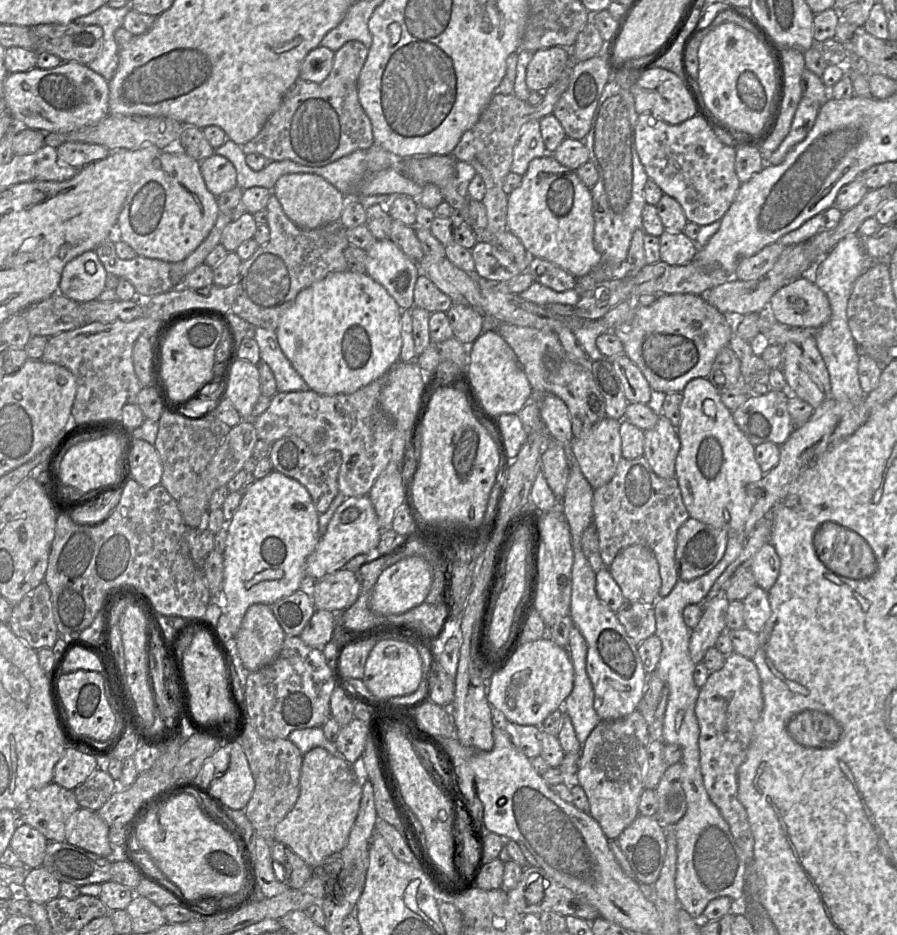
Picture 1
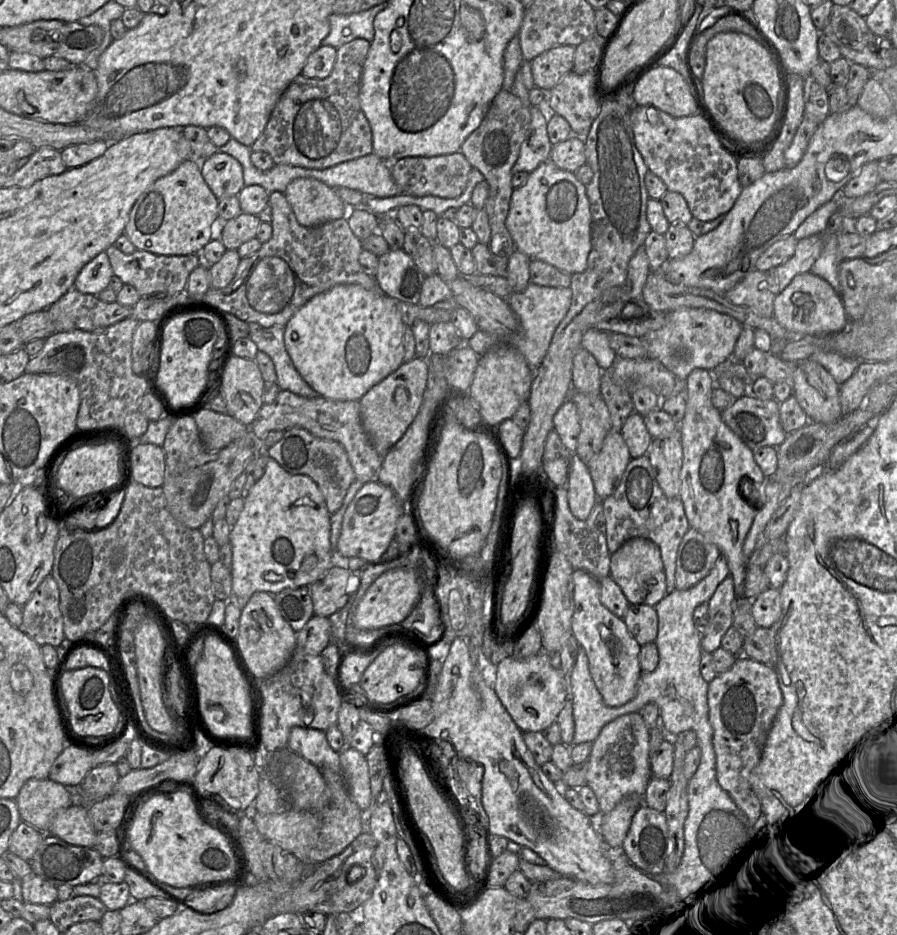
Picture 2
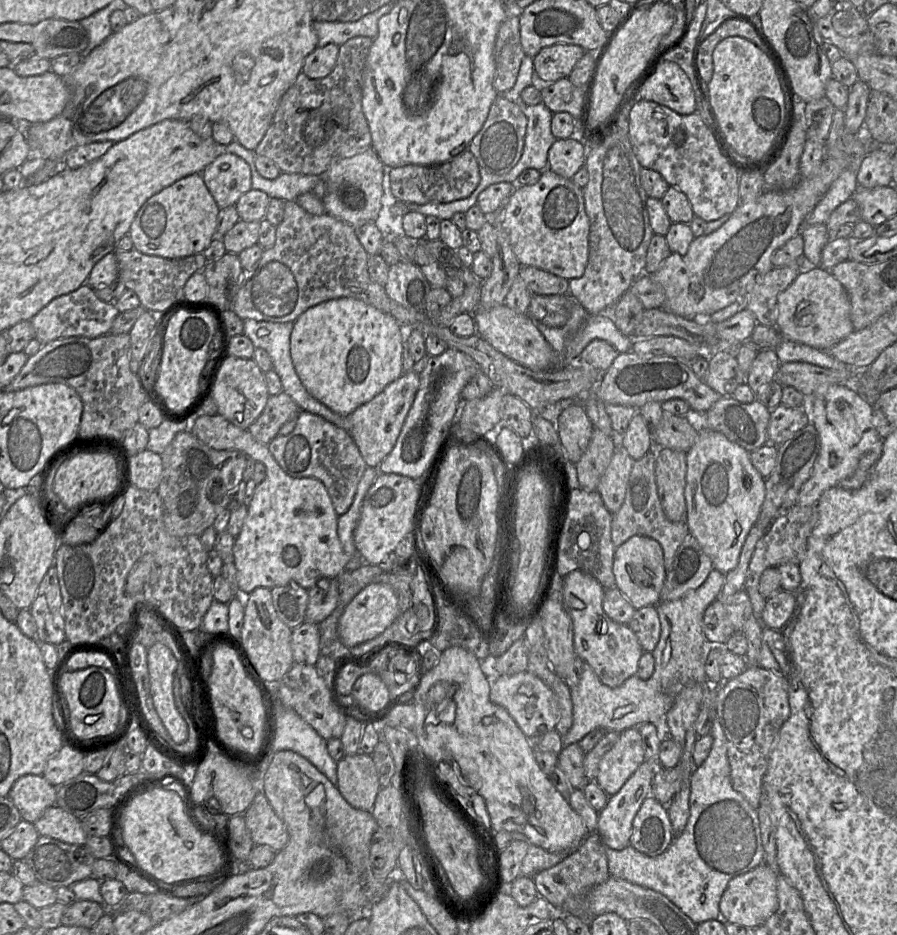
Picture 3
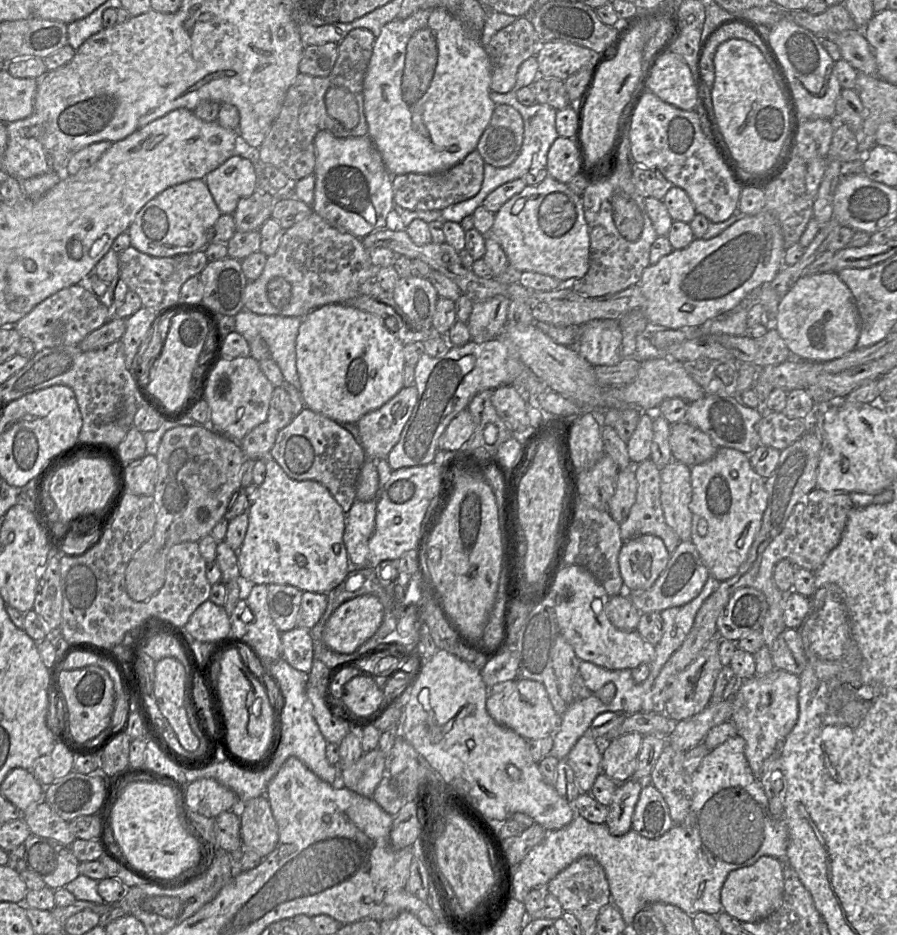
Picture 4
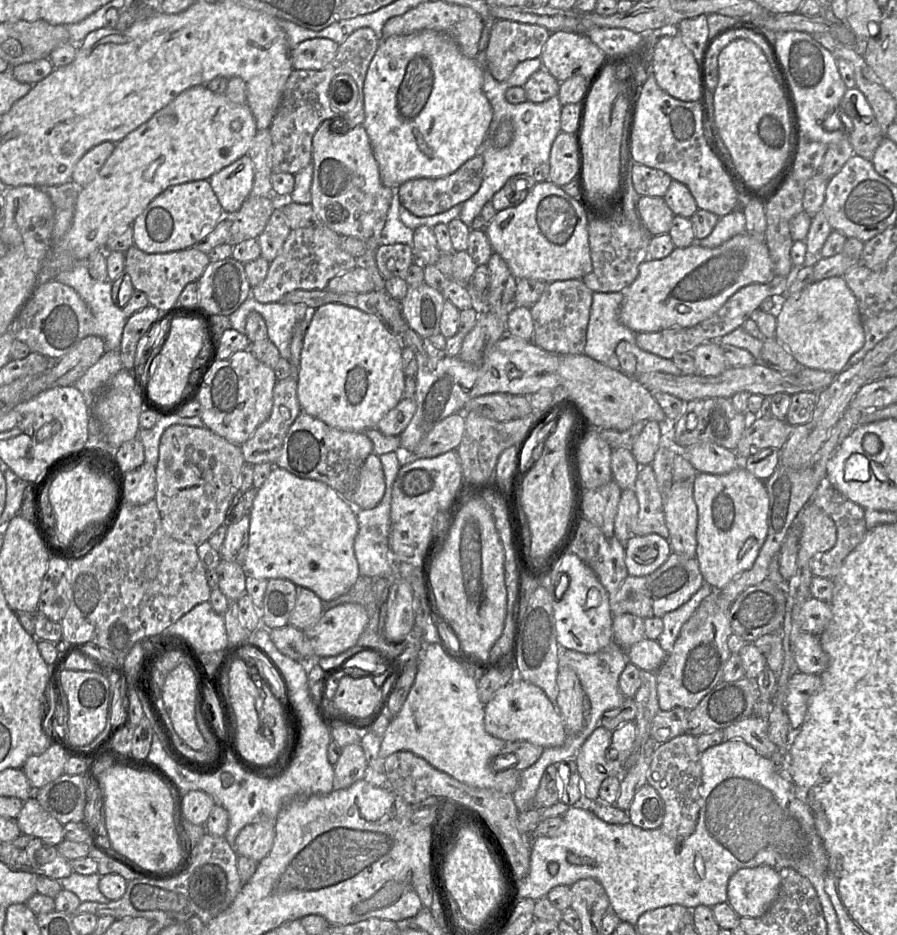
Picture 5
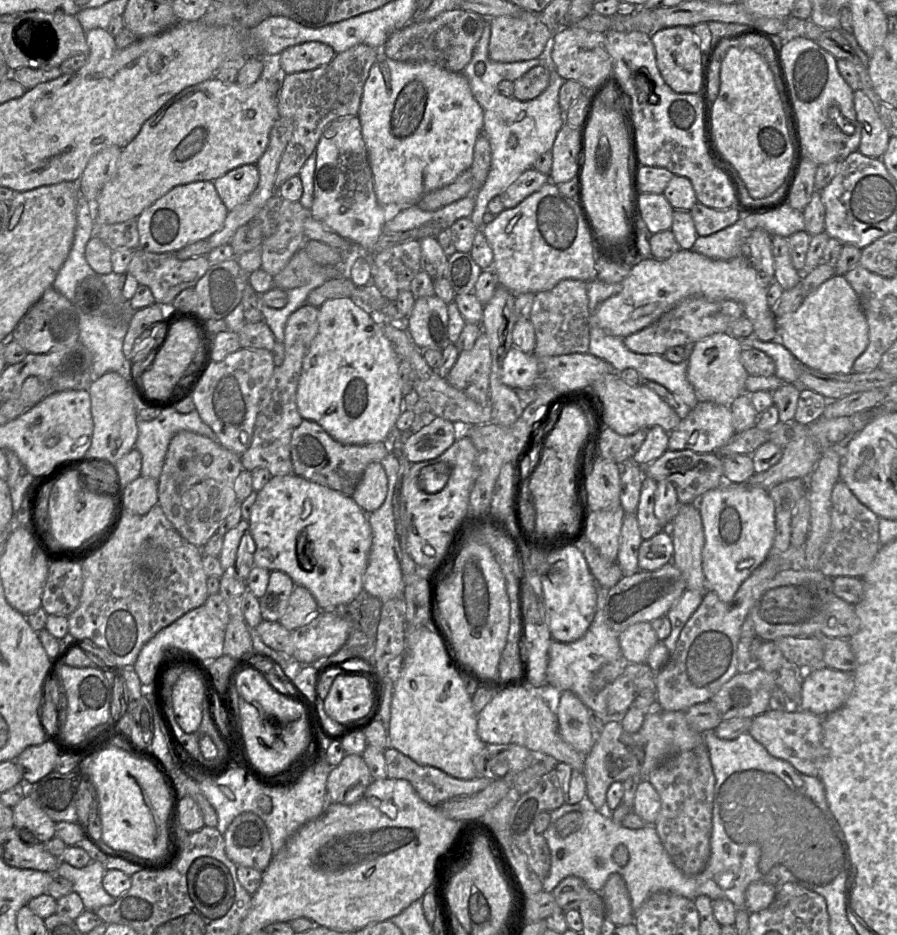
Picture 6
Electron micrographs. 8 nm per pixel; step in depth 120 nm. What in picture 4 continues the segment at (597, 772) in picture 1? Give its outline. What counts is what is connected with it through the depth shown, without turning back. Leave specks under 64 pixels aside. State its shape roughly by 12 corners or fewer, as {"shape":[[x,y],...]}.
{"shape":[[642,737],[613,739],[602,753],[602,773],[617,785],[636,770]]}

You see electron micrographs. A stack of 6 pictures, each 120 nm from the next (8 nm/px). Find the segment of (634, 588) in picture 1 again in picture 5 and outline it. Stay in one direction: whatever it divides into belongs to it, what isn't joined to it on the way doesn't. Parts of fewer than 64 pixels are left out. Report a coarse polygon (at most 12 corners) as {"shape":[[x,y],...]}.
{"shape":[[657,534],[629,538],[628,575],[655,572],[671,553]]}

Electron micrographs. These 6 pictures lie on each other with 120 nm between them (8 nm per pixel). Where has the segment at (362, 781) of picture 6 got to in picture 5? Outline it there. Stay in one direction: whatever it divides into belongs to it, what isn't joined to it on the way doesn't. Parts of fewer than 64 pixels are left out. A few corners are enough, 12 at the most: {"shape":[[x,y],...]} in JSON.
{"shape":[[360,743],[342,748],[334,790],[368,777]]}

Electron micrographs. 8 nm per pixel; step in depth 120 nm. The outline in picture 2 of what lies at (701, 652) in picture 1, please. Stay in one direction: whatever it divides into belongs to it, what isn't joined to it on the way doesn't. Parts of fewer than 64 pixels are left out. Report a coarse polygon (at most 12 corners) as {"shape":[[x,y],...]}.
{"shape":[[729,575],[708,602],[703,652],[720,648],[733,625],[734,580]]}

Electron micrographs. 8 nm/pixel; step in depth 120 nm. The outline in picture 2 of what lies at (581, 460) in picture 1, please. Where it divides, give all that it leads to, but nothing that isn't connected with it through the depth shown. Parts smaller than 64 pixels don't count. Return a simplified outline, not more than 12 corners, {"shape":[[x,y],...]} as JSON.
{"shape":[[612,428],[587,462],[598,500],[615,491],[631,459]]}

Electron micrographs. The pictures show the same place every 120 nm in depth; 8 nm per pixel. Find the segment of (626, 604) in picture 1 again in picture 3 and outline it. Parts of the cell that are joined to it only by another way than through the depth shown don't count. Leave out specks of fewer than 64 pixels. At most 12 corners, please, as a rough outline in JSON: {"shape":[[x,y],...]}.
{"shape":[[656,606],[636,609],[627,624],[644,652],[659,642]]}

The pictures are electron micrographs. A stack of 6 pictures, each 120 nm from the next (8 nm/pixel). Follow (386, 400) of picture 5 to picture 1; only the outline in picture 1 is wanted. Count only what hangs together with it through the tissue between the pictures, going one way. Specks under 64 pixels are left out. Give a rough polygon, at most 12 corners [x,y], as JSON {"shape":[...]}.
{"shape":[[367,273],[298,293],[275,332],[311,390],[400,361],[401,312]]}

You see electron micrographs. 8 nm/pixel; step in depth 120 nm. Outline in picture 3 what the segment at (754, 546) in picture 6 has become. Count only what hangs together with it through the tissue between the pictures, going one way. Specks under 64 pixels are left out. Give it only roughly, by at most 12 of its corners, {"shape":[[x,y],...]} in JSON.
{"shape":[[703,427],[686,453],[689,532],[726,575],[760,517],[766,479]]}

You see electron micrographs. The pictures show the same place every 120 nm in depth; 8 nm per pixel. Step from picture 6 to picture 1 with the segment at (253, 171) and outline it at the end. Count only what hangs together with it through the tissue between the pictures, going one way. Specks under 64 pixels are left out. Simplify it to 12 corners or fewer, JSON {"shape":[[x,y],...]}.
{"shape":[[224,156],[200,161],[207,189],[216,197],[237,186],[236,169]]}

